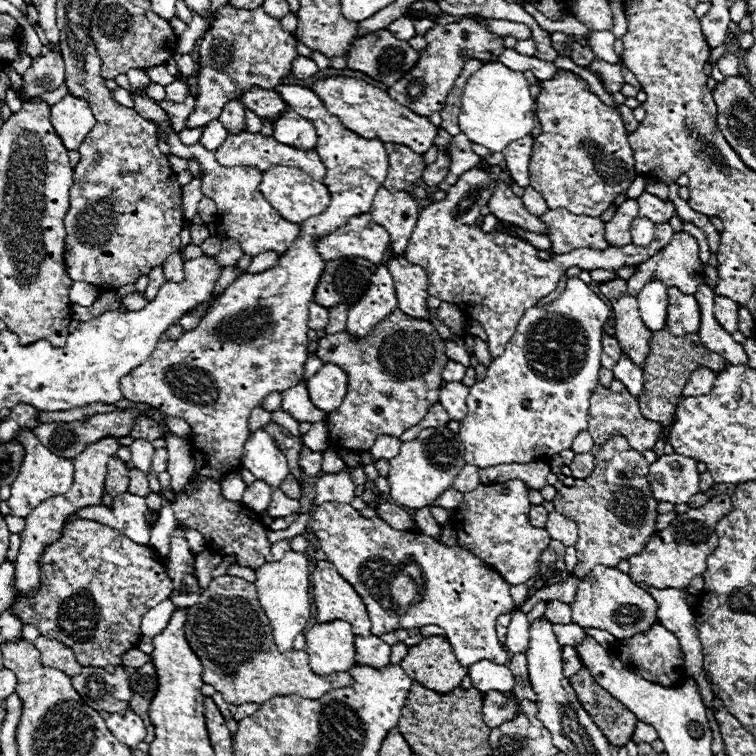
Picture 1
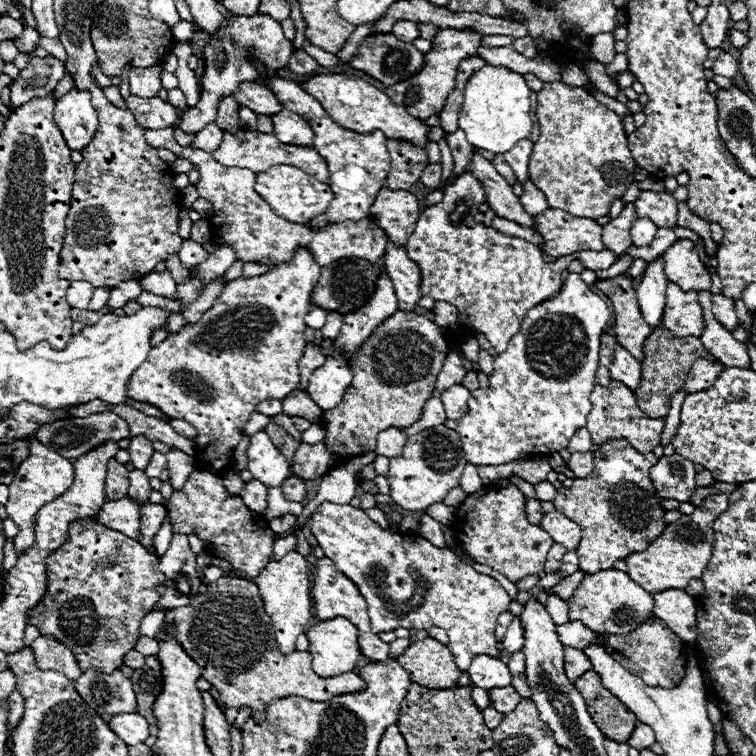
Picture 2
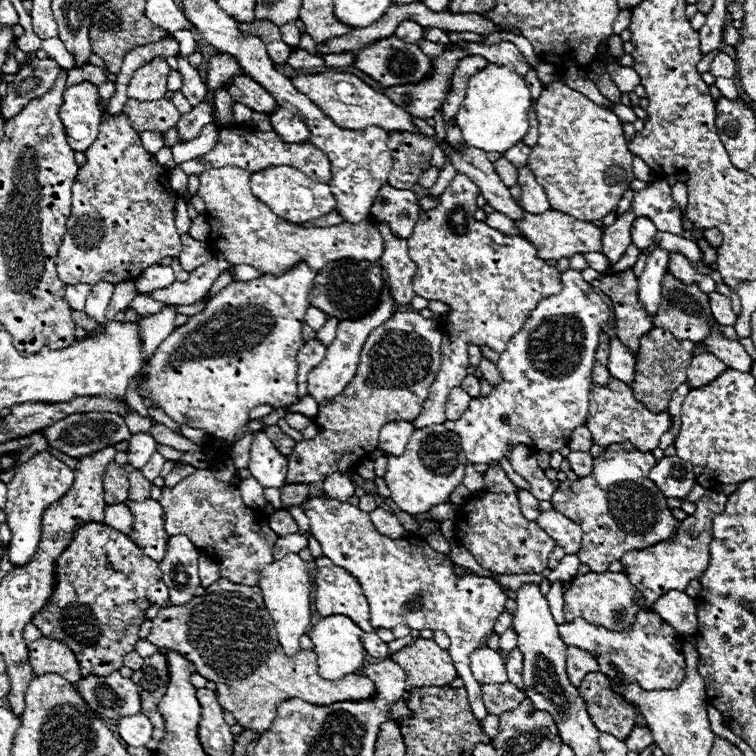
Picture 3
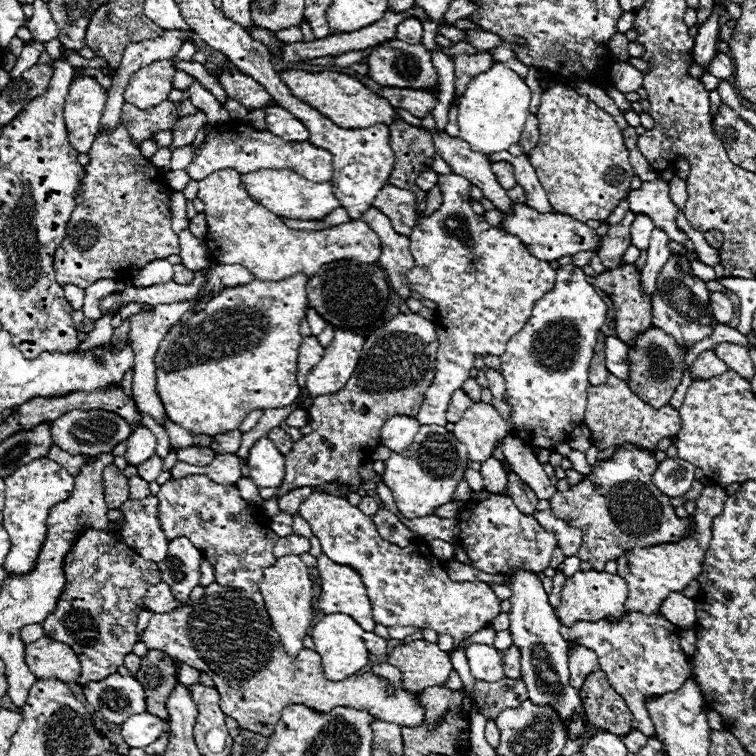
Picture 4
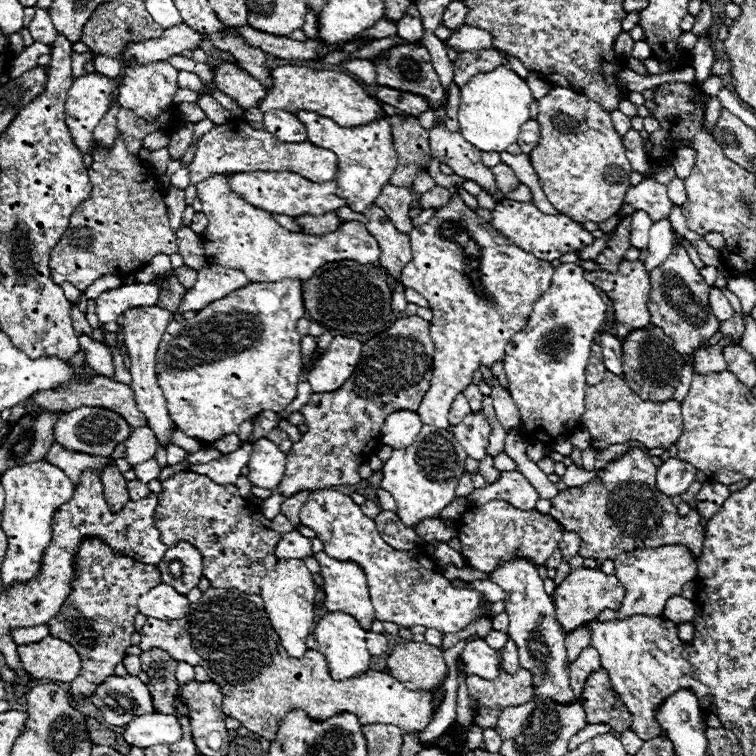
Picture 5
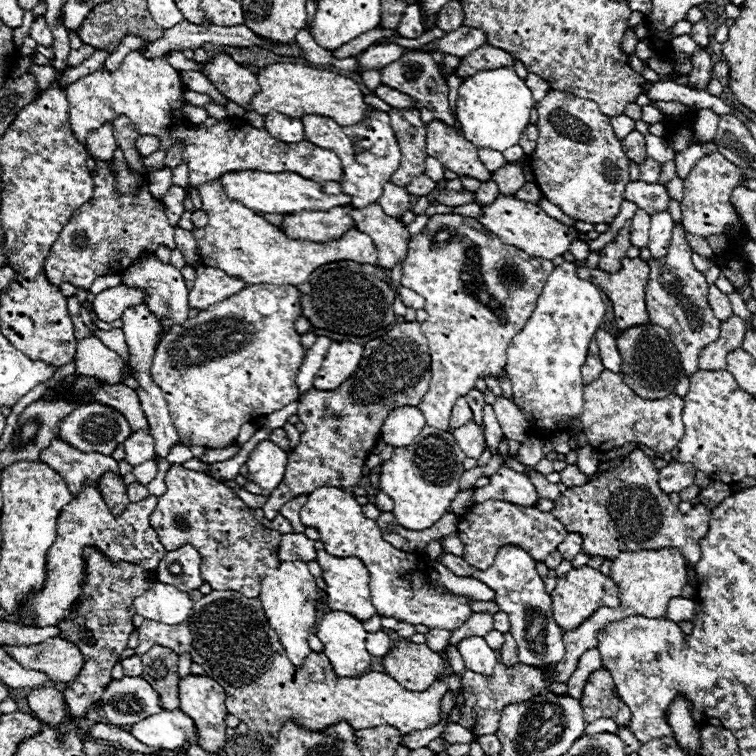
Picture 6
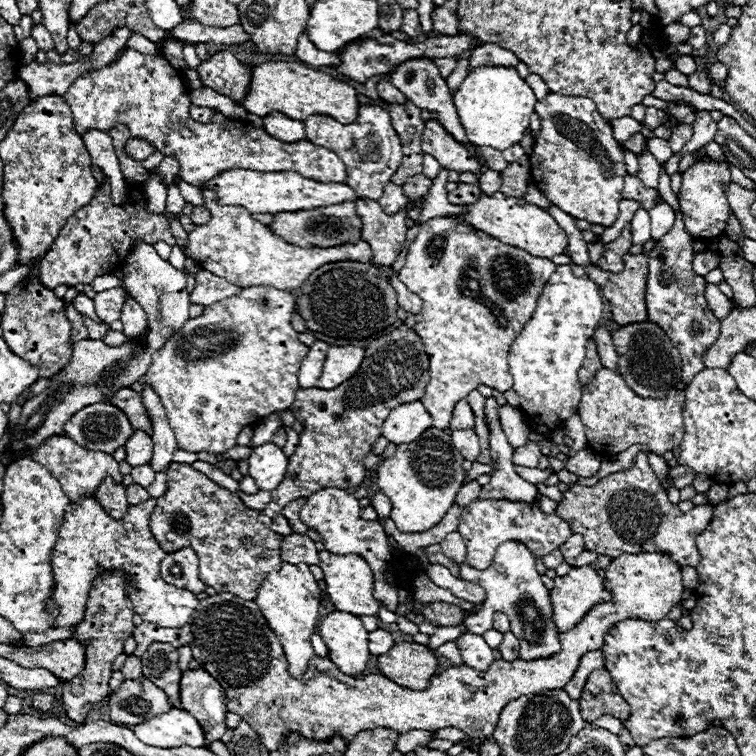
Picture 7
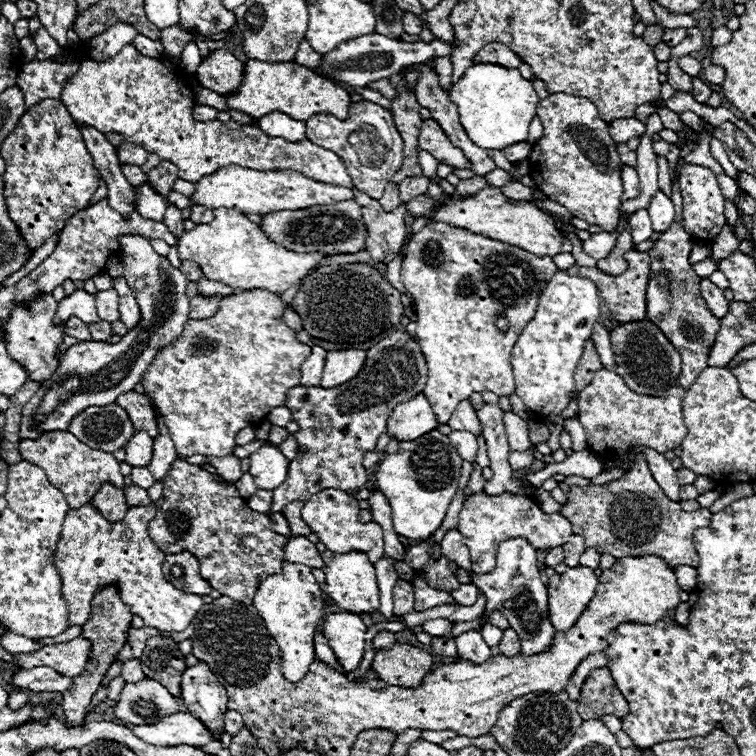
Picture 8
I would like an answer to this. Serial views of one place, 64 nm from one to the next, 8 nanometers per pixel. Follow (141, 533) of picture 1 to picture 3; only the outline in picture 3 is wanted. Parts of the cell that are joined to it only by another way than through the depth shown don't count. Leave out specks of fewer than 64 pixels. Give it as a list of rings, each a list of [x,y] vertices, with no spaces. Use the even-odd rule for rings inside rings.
[[[116,504],[116,506],[106,506],[104,510],[104,524],[108,524],[110,528],[122,532],[122,534],[128,534],[132,530],[132,524],[134,524],[134,518],[130,514],[130,510],[126,508],[126,504]]]

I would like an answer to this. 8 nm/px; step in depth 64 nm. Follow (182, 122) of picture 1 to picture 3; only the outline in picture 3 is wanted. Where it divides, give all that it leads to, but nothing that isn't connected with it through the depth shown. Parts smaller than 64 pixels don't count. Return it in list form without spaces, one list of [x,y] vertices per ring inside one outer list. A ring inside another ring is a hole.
[[[178,56],[178,72],[184,76],[184,84],[182,84],[182,94],[188,98],[188,102],[192,106],[198,106],[200,102],[206,102],[208,100],[208,90],[206,90],[206,84],[204,80],[200,78],[198,70],[194,70],[190,64],[188,64],[188,58],[180,58]]]

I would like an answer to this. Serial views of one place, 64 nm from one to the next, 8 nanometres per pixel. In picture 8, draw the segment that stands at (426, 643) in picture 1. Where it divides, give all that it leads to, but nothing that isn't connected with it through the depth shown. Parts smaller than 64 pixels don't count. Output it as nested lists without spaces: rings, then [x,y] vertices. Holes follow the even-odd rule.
[[[396,642],[392,648],[376,652],[372,670],[392,686],[418,688],[432,670],[432,656],[422,648]]]

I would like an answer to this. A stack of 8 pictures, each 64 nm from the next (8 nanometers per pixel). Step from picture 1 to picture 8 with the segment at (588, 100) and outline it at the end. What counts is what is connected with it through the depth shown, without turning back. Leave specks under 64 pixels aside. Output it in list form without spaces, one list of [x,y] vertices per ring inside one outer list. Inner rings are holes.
[[[550,94],[548,98],[538,102],[538,118],[544,124],[544,136],[532,146],[530,160],[530,178],[534,180],[536,188],[544,192],[550,200],[558,202],[560,206],[568,208],[572,216],[588,222],[590,226],[596,224],[604,232],[614,232],[618,218],[620,218],[620,194],[622,194],[622,178],[620,168],[622,160],[616,152],[616,142],[608,134],[608,124],[600,120],[596,106],[588,98],[568,96],[568,94]]]

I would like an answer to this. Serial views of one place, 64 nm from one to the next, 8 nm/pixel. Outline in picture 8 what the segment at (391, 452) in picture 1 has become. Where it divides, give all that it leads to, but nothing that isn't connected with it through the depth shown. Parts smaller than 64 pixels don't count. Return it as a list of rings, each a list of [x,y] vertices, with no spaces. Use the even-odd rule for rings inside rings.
[[[422,392],[416,398],[410,398],[408,402],[400,402],[386,422],[388,434],[396,436],[400,442],[420,438],[436,428],[436,414]]]

